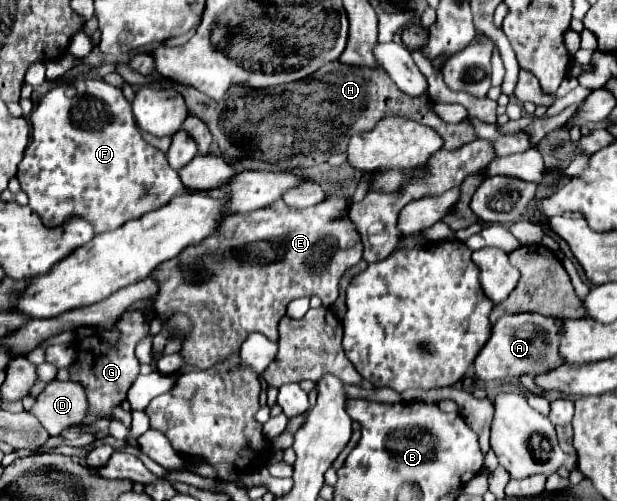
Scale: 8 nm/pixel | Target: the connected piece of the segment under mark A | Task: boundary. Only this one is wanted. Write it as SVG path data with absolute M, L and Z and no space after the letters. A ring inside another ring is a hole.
M524 312L524 314L512 314L502 316L492 330L490 340L480 350L480 354L474 360L474 374L482 382L490 380L504 380L508 376L540 376L548 374L554 368L560 366L560 320L552 316L542 316L536 312Z

